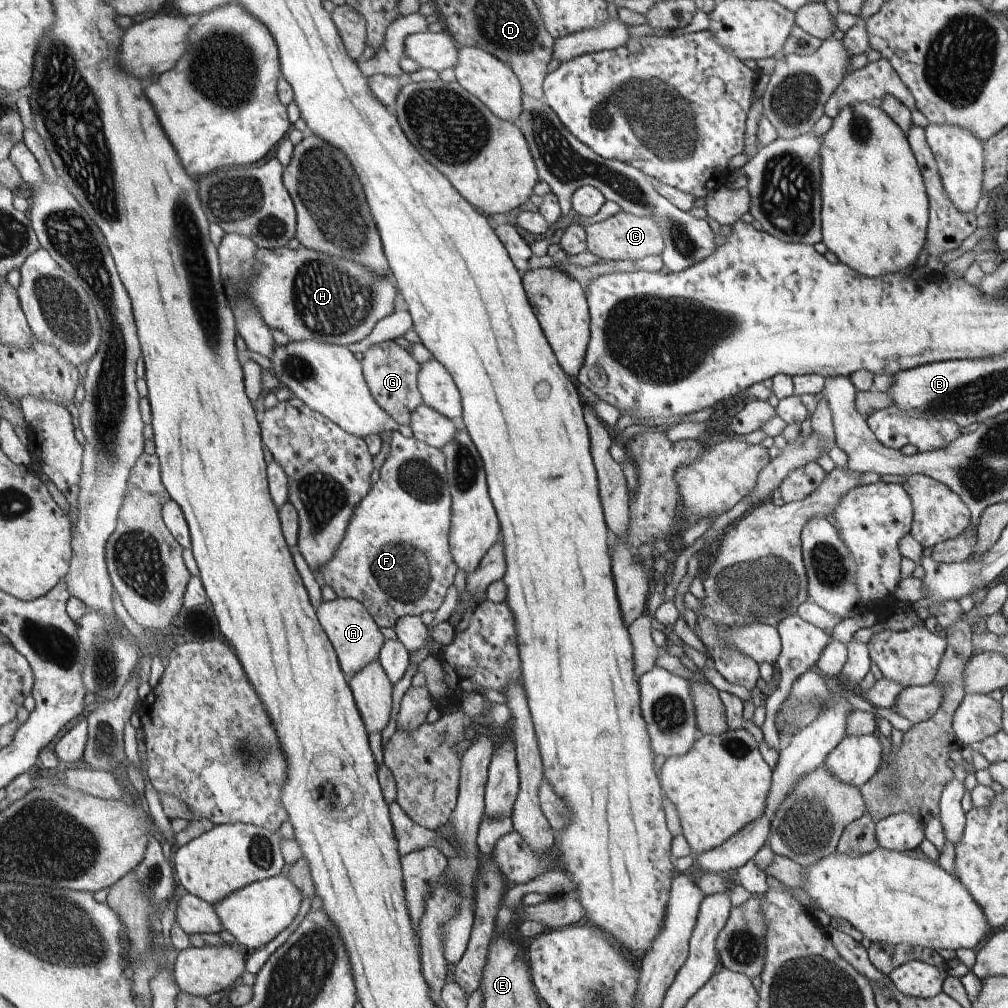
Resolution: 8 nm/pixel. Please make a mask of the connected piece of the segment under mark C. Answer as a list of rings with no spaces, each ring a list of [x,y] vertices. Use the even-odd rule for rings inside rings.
[[[618,210],[614,216],[602,222],[586,226],[587,251],[596,255],[604,262],[628,259],[636,261],[649,255],[661,256],[664,252],[664,234],[658,222],[650,216],[634,216],[628,212]]]

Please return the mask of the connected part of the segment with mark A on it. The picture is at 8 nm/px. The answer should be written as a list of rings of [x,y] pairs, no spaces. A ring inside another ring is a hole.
[[[338,597],[331,602],[323,601],[318,611],[323,630],[335,647],[335,651],[338,652],[339,664],[345,676],[350,678],[360,670],[364,670],[364,666],[379,660],[380,650],[383,649],[386,639],[382,635],[381,628],[372,618],[372,614],[362,603],[352,598]]]

